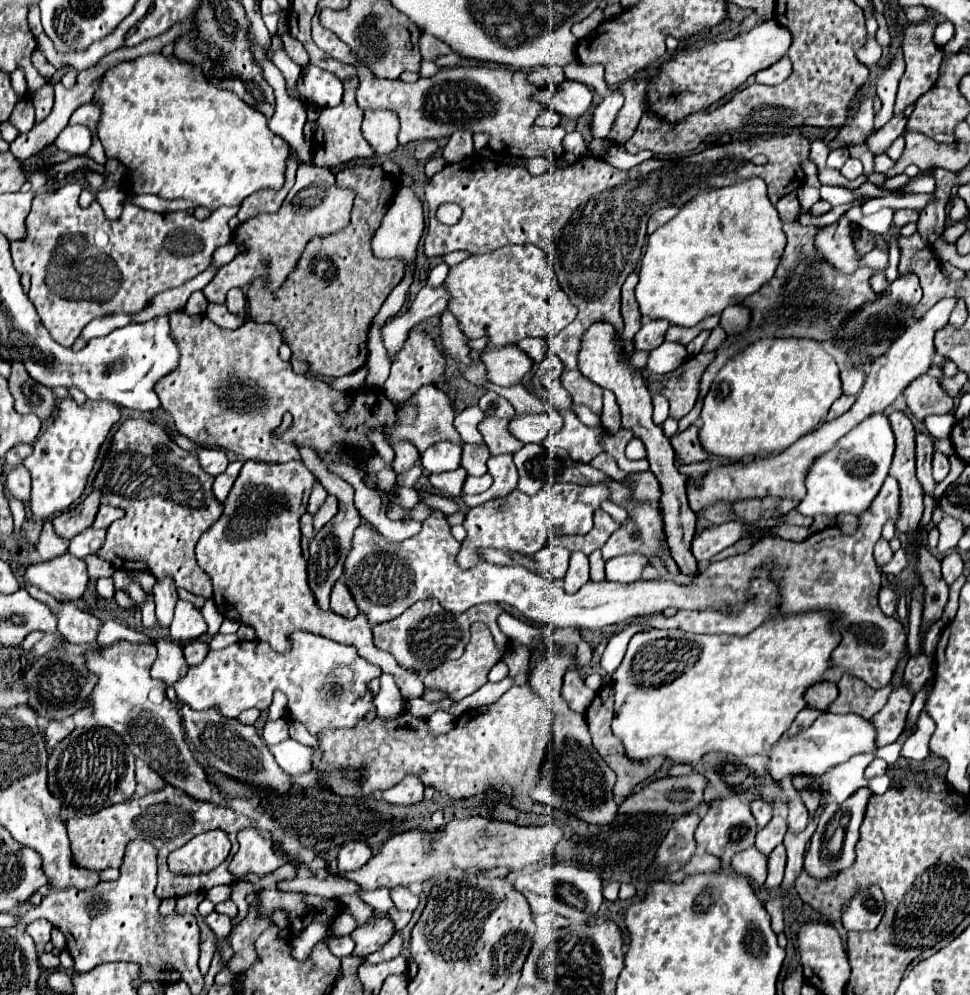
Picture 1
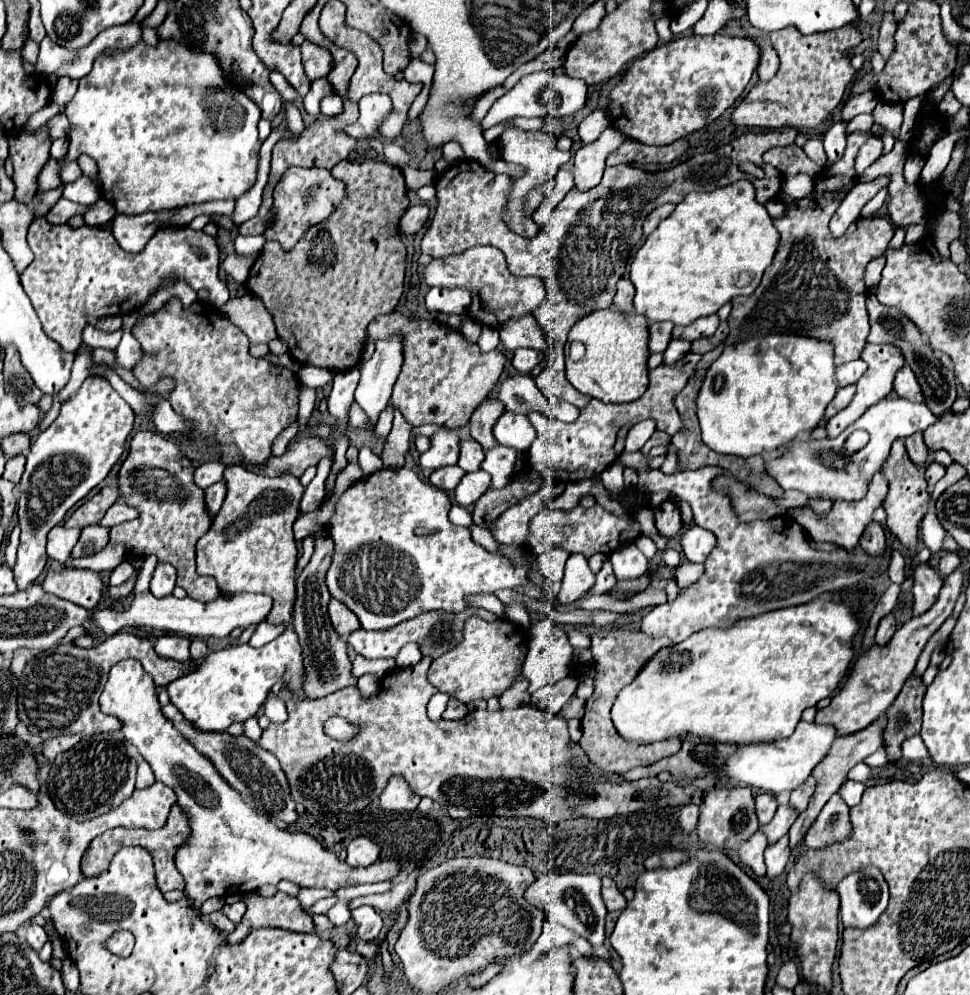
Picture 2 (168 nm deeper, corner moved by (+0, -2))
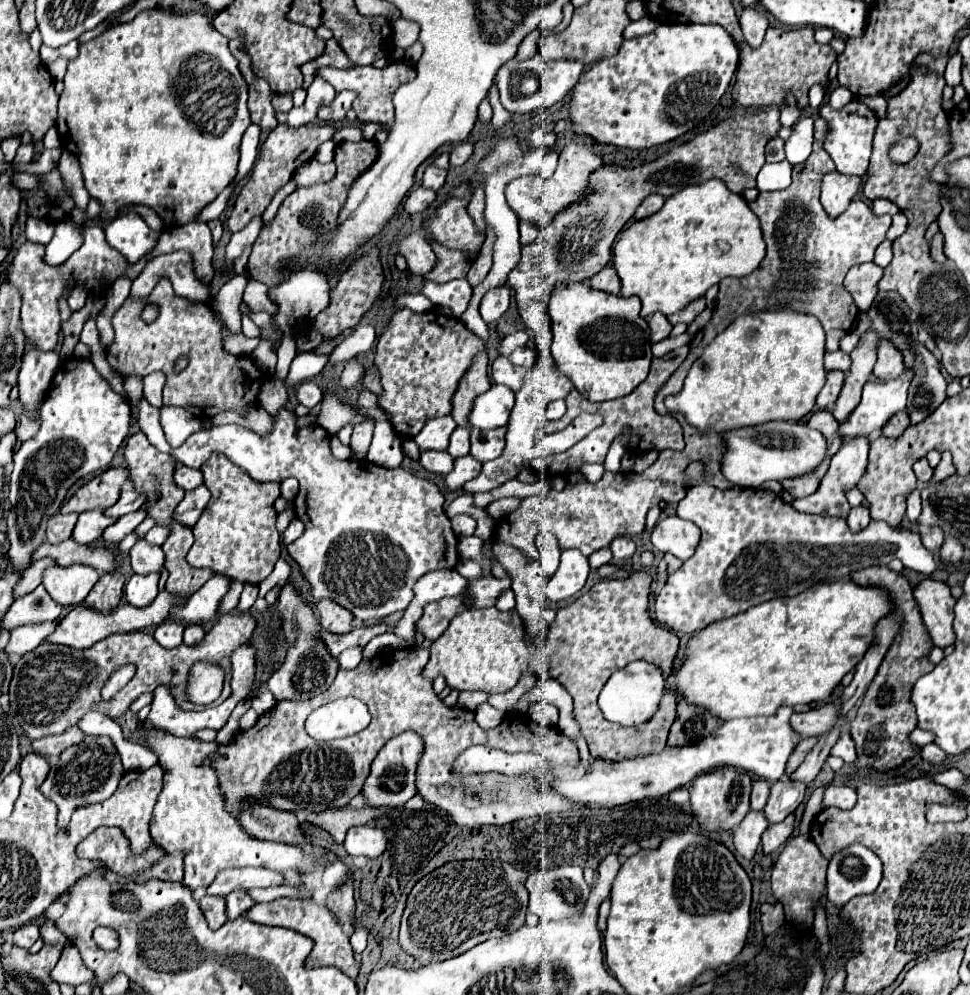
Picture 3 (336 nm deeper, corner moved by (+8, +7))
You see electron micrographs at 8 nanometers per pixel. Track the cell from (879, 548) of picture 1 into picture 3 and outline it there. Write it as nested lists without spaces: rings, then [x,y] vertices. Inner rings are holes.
[[[860,504],[860,506],[852,508],[850,514],[848,514],[848,518],[846,518],[846,522],[848,522],[848,526],[850,526],[852,532],[860,532],[862,528],[866,528],[868,522],[870,522],[868,504]]]

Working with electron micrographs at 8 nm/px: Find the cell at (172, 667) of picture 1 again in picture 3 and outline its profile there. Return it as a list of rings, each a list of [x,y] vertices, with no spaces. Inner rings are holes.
[[[166,620],[164,624],[160,624],[154,632],[154,638],[164,646],[164,648],[176,648],[182,644],[182,632],[184,632],[186,624],[184,622],[176,622],[176,620]]]

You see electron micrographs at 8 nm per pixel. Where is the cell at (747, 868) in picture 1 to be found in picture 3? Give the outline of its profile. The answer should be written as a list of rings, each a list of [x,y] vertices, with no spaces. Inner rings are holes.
[[[750,810],[744,816],[744,820],[734,828],[734,846],[736,846],[736,850],[744,858],[752,858],[758,844],[760,844],[760,836],[766,828],[768,828],[768,820],[766,820],[764,812]]]

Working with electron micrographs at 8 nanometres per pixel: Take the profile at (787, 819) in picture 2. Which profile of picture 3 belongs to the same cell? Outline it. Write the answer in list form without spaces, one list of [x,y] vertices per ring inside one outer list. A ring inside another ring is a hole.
[[[778,780],[776,784],[772,784],[770,798],[764,806],[768,822],[782,822],[788,814],[792,814],[804,800],[804,792],[806,784],[800,780]]]

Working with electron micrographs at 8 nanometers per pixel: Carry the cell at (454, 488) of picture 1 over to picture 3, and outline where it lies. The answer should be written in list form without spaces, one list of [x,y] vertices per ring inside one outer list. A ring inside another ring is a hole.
[[[428,450],[420,454],[420,464],[434,474],[448,474],[452,470],[452,456],[448,456],[448,452],[436,452],[436,450]]]

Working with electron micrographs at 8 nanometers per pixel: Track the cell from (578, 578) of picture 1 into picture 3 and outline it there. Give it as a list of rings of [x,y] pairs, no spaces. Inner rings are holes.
[[[564,550],[560,558],[560,566],[546,586],[548,600],[558,602],[574,596],[586,584],[588,572],[590,572],[588,558],[584,558],[582,552]]]

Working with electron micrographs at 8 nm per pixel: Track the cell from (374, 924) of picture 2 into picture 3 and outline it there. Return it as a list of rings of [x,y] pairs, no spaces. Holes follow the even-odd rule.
[[[358,928],[358,930],[354,930],[354,934],[352,934],[352,948],[354,948],[354,956],[356,956],[356,960],[360,962],[360,954],[362,954],[362,950],[366,948],[366,938],[368,938],[368,932],[364,930],[364,928]]]

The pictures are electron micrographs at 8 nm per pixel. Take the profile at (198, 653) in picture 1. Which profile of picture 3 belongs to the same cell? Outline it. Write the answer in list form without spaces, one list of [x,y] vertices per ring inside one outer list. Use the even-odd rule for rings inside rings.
[[[188,624],[186,630],[184,630],[184,644],[192,646],[192,644],[198,644],[202,638],[204,638],[204,628],[200,624]]]

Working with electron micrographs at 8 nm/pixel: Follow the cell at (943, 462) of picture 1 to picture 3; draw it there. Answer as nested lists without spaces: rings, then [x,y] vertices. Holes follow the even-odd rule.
[[[920,458],[916,464],[914,464],[914,474],[916,474],[916,478],[918,478],[918,482],[920,484],[926,484],[926,482],[930,482],[930,478],[932,478],[932,468],[930,468],[930,464],[926,462],[926,458]]]

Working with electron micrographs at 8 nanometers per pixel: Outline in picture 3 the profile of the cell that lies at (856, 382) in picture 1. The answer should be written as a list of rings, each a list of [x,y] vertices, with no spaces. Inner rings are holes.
[[[836,350],[832,354],[826,354],[824,356],[824,368],[830,372],[830,370],[842,370],[842,372],[848,372],[850,368],[850,356],[842,350]]]

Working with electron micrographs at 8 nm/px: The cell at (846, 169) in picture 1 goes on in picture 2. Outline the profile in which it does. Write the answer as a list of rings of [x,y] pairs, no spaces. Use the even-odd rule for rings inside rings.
[[[876,135],[870,137],[870,139],[864,143],[864,149],[860,149],[860,153],[858,153],[858,157],[856,157],[856,165],[854,165],[854,169],[856,169],[858,175],[862,175],[864,169],[868,169],[868,167],[882,155],[880,149],[882,149],[882,139],[876,137]]]

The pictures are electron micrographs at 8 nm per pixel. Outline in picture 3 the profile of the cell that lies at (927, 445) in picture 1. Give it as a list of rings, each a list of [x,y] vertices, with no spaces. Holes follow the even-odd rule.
[[[896,412],[896,414],[884,424],[882,434],[884,434],[886,438],[896,438],[896,436],[900,436],[906,428],[908,428],[908,416],[906,416],[906,412]]]

